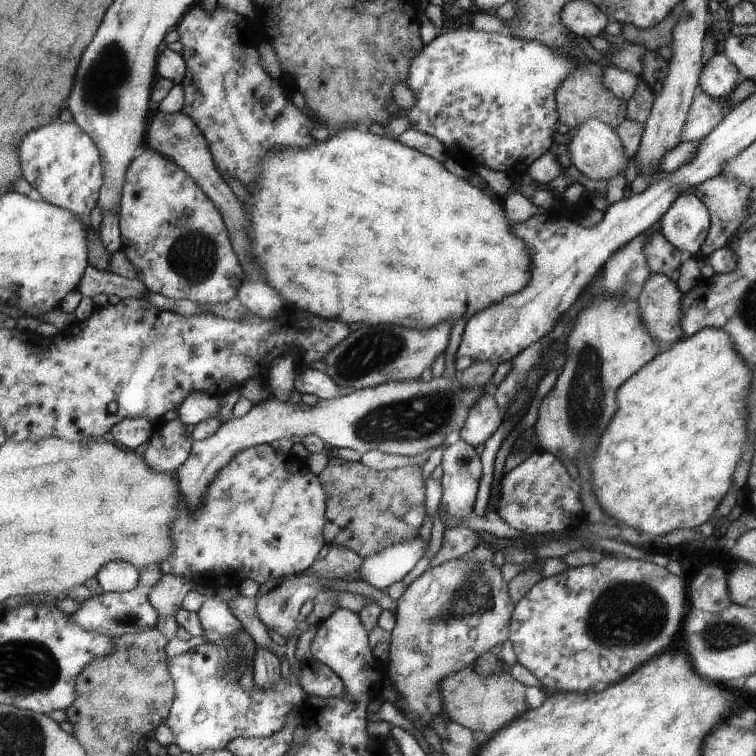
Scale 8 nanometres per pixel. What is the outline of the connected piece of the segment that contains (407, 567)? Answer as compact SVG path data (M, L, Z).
M416 537L411 541L393 544L382 552L363 559L358 569L361 580L372 586L386 590L394 582L398 582L414 568L428 548L429 541Z

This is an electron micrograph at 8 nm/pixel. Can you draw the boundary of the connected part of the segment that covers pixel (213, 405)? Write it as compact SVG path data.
M192 391L178 408L180 420L192 428L207 418L219 420L219 400L219 396L209 392Z

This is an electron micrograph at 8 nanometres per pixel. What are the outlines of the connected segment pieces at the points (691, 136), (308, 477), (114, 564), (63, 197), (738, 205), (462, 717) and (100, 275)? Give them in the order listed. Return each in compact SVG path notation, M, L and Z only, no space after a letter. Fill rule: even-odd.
M698 91L688 111L681 142L704 139L734 107L730 98L716 99Z
M271 443L252 445L251 447L245 448L226 467L219 470L219 474L208 485L205 497L198 507L192 507L190 501L181 492L179 496L179 513L171 524L171 537L175 541L175 551L167 559L163 560L159 568L163 574L180 575L185 579L191 580L196 585L213 588L217 591L228 586L238 587L238 584L244 579L252 579L258 584L264 584L264 582L270 579L280 580L282 577L290 577L290 574L302 573L315 562L320 548L325 545L323 527L325 526L324 512L327 512L327 494L324 494L324 491L325 489L319 479L319 475L310 472L307 462L304 459L300 460L292 452L288 455L282 454L282 452L276 452L272 448Z
M112 561L96 573L104 591L124 592L137 588L139 570L126 561Z
M54 120L52 124L36 128L28 132L28 136L24 136L24 144L20 144L20 164L24 164L24 178L33 186L34 195L78 215L88 216L97 205L98 188L102 184L103 164L100 164L98 149L95 141L79 124Z
M720 173L700 183L695 189L695 195L709 208L711 216L709 233L699 250L699 257L704 260L714 251L718 251L719 248L722 248L730 242L731 236L739 230L742 224L747 220L747 216L752 214L749 212L749 196L752 186L745 185L743 181L738 180L736 177Z
M472 664L448 675L439 685L443 699L443 716L446 720L461 724L471 731L482 730L486 734L494 734L529 709L525 701L526 686L518 682L508 669L485 677L477 673Z
M88 267L83 278L79 280L75 288L83 297L94 297L96 294L116 294L121 299L128 297L142 298L147 292L142 280L129 279L112 271L103 271L94 267Z

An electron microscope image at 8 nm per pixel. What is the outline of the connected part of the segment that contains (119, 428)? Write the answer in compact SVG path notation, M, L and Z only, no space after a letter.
M142 417L125 418L111 428L110 434L114 437L116 444L134 451L143 442L148 442L154 427L155 424Z

